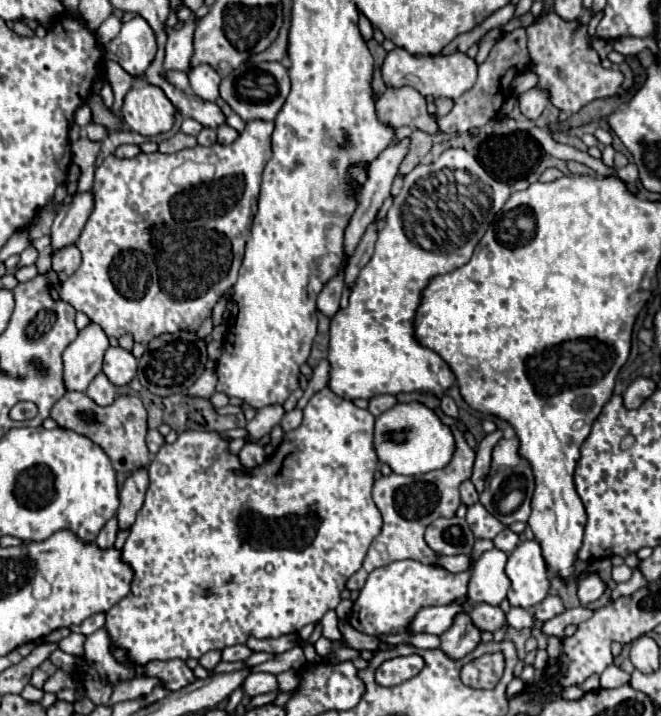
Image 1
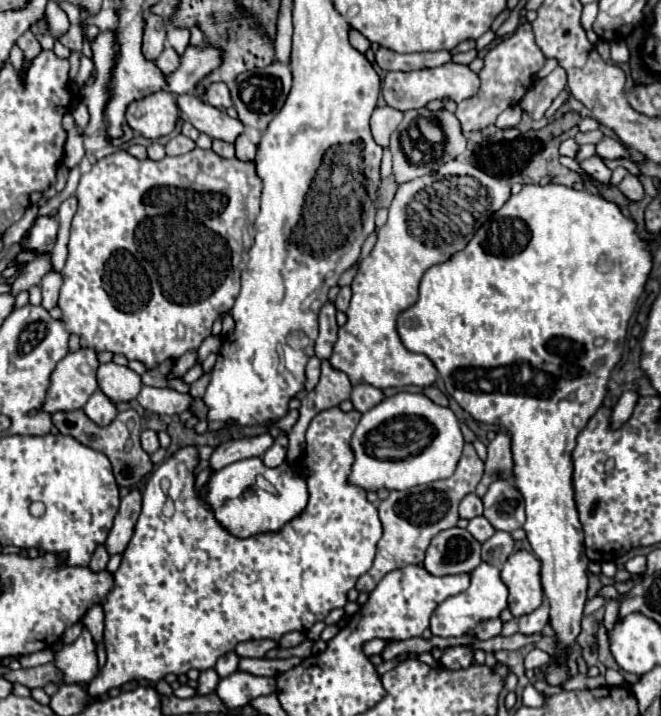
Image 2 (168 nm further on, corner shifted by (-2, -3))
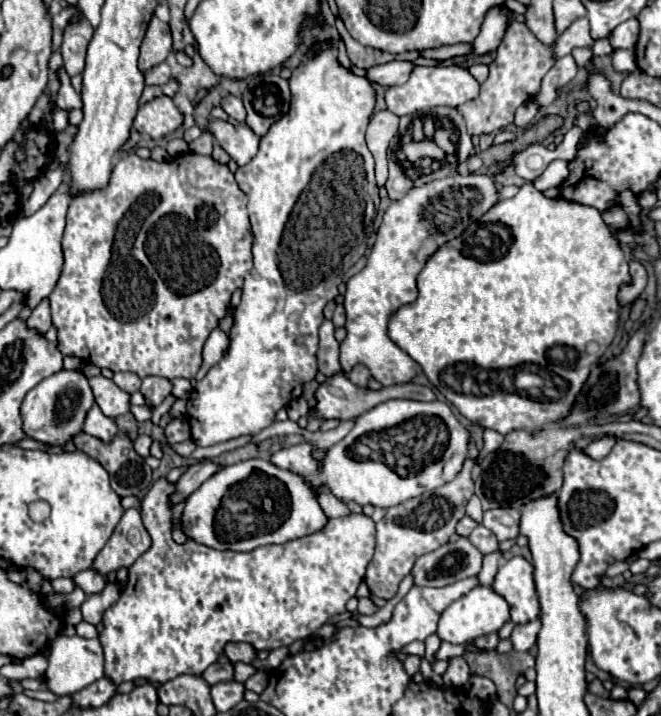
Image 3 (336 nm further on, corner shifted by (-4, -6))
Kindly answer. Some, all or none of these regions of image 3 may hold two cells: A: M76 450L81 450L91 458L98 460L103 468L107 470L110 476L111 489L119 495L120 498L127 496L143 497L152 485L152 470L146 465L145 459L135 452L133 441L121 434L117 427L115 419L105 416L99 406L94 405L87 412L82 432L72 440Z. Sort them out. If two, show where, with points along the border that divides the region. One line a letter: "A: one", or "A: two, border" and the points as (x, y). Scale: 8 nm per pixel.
A: two, border (82, 431), (105, 442), (109, 442), (119, 433)

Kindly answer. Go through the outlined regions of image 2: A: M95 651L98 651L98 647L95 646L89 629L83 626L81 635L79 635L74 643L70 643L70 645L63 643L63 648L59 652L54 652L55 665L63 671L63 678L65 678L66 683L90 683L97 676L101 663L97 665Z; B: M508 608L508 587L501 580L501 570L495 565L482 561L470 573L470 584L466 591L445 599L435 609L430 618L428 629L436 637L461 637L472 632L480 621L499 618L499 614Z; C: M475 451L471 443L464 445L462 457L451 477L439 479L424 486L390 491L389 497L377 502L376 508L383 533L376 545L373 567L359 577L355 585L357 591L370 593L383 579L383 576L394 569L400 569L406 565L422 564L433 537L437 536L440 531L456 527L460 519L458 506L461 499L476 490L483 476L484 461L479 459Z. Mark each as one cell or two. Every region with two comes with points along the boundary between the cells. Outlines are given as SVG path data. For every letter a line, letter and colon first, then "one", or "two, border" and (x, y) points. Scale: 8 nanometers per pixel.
A: one
B: one
C: one

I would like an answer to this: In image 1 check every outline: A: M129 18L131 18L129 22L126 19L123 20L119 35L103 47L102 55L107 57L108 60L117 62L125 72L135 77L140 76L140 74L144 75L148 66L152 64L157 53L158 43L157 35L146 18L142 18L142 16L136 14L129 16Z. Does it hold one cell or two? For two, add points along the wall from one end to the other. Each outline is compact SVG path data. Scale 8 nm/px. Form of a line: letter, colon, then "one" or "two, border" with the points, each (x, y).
A: one

